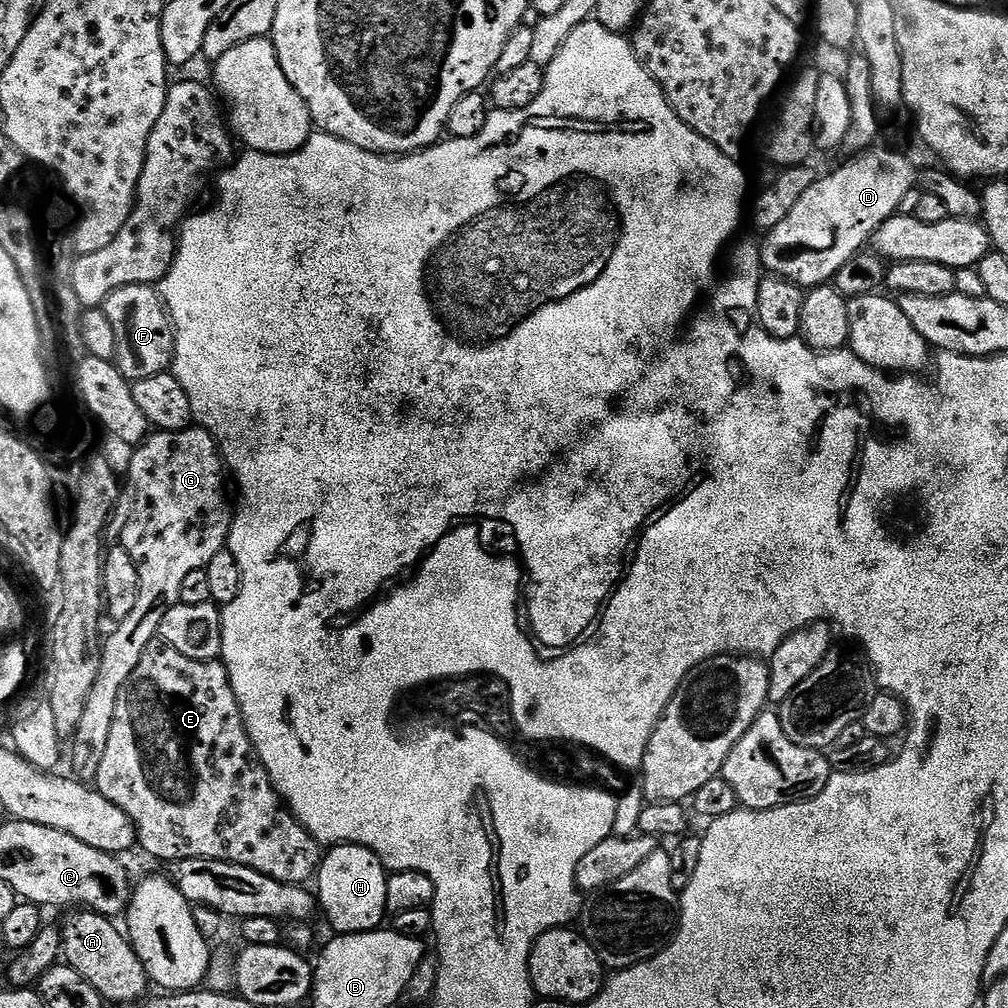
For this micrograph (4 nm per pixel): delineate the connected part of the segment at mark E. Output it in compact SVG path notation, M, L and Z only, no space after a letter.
M153 642L134 666L134 672L118 690L118 698L114 706L114 722L110 726L110 742L106 742L106 755L102 757L102 766L98 766L98 774L94 781L97 792L101 792L118 810L128 815L133 827L136 828L136 839L139 847L145 848L156 860L217 860L218 862L230 862L241 864L250 870L258 870L258 874L266 874L278 882L287 884L307 885L317 874L322 859L321 845L317 844L314 837L308 833L296 821L295 816L286 807L283 800L276 792L276 787L270 782L262 762L256 756L252 743L248 737L248 731L244 725L244 719L238 706L238 698L234 698L234 690L228 681L228 671L224 669L220 660L210 662L194 662L178 650L166 646L162 642Z

